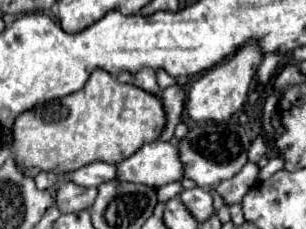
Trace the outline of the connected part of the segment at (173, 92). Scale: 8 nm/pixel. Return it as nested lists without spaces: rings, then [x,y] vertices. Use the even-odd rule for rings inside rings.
[[[173,84],[173,86],[165,88],[161,92],[161,98],[163,98],[163,104],[165,104],[165,112],[167,112],[167,126],[165,126],[165,130],[163,130],[159,140],[171,140],[173,132],[175,132],[175,126],[181,122],[181,114],[185,110],[183,86],[181,84]]]

